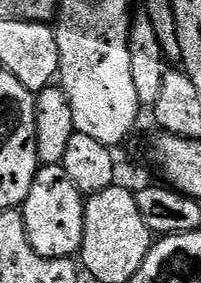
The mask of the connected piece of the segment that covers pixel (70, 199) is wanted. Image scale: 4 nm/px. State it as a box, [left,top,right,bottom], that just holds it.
[22,165,85,259]

